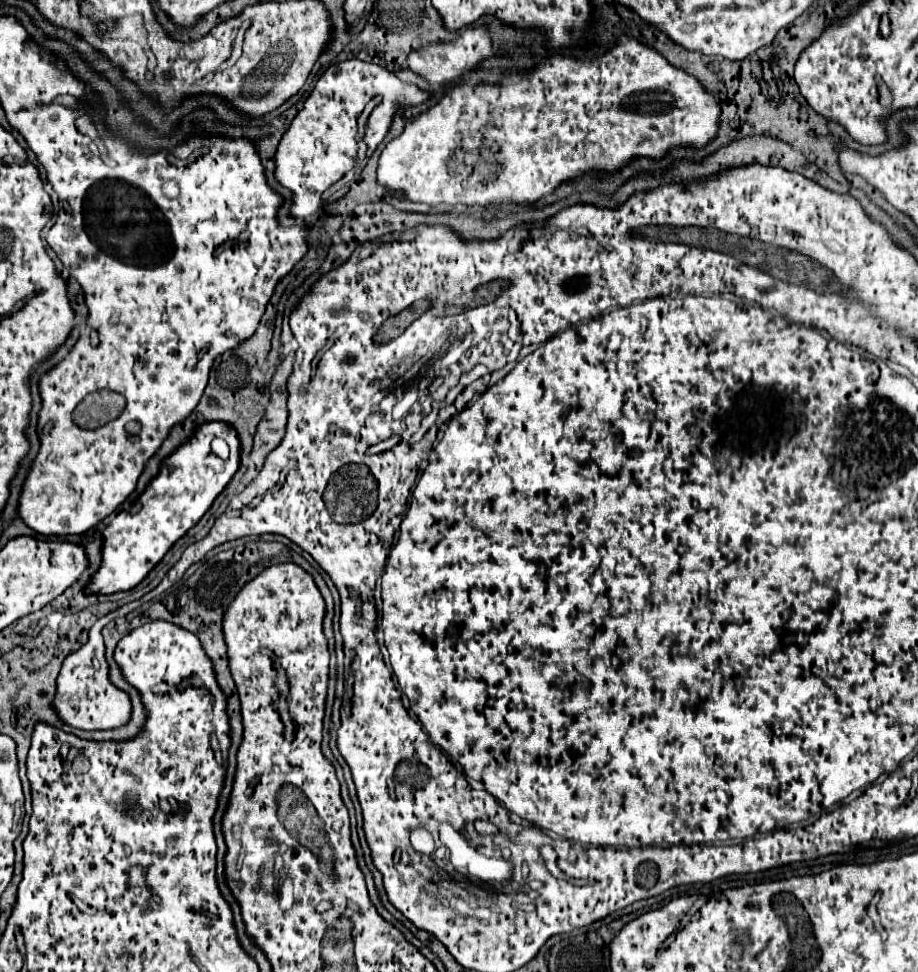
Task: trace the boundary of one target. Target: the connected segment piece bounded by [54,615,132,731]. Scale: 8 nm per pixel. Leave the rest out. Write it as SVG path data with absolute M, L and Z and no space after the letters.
M110 615L94 623L94 627L90 629L88 643L64 659L62 671L58 675L58 691L56 691L54 707L60 719L76 729L86 729L86 731L118 729L124 727L132 717L132 701L128 693L118 689L108 675L110 667L106 661L106 647L102 639L102 629L106 623L110 623Z

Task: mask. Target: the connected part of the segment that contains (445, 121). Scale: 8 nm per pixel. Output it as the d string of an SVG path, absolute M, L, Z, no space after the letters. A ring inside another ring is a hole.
M484 27L464 29L450 43L444 43L444 41L432 43L432 45L426 45L420 51L408 55L410 69L416 71L420 77L424 77L428 83L442 83L442 85L458 83L458 85L450 93L446 93L444 99L440 99L440 103L436 107L432 107L426 113L422 113L420 117L412 119L412 123L408 121L404 133L386 145L386 149L380 155L380 163L378 163L378 183L380 185L392 187L392 189L398 189L398 191L404 191L404 195L410 201L420 201L420 203L428 203L428 205L438 205L442 201L444 203L450 203L450 205L456 205L456 203L464 203L464 205L474 205L474 203L488 205L488 203L500 203L500 201L537 203L544 196L552 193L558 183L562 183L562 181L566 181L570 177L576 177L576 175L580 175L584 171L600 171L600 169L604 169L604 171L616 171L616 169L620 169L622 163L630 161L632 157L656 157L656 159L660 159L660 157L666 155L668 149L678 147L678 145L694 145L694 147L702 149L716 135L716 131L718 131L720 107L718 107L718 101L714 99L714 95L710 95L698 83L696 77L684 73L678 67L672 67L662 55L658 55L654 49L638 43L632 37L620 37L620 41L616 43L616 47L610 53L606 53L602 57L594 57L594 59L572 59L572 57L562 57L562 55L556 55L556 61L536 59L538 61L538 67L536 67L536 71L530 77L512 77L512 75L508 75L502 83L496 83L496 85L494 83L488 83L484 79L484 75L474 69L478 63L482 63L490 55L494 55L492 53L492 41L486 35L486 29ZM456 151L462 151L464 153L464 163L462 165L456 165L454 169L450 169L448 161L456 155Z

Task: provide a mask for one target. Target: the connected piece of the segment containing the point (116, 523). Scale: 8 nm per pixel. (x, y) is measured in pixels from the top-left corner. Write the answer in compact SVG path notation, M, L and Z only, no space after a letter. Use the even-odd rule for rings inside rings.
M216 421L198 427L194 437L178 447L178 451L174 451L174 455L162 463L158 477L154 477L140 495L140 509L136 513L118 513L104 529L102 565L92 583L86 587L86 593L110 595L136 587L168 553L168 549L202 519L214 499L226 489L240 467L240 447L240 437L228 423ZM216 437L228 443L228 459L222 459L212 451L212 441Z

